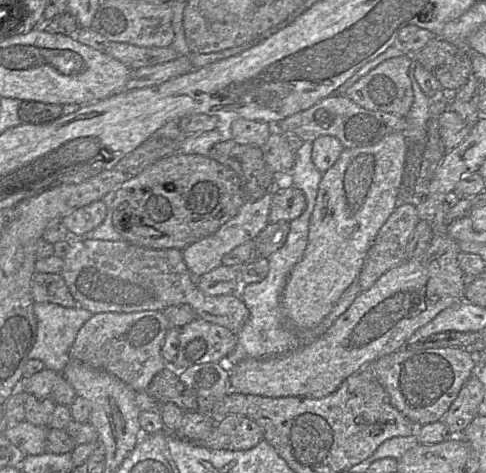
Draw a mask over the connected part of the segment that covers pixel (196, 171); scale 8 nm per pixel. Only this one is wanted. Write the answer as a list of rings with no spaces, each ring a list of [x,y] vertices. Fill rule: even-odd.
[[[165,156],[112,191],[113,225],[122,239],[151,249],[180,249],[206,238],[245,203],[237,174],[209,156]]]

